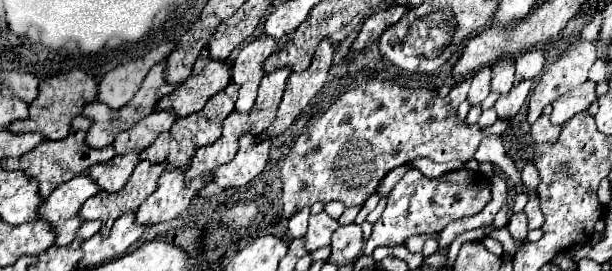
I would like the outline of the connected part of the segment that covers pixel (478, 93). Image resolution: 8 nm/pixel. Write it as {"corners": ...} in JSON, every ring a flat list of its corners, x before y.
{"corners":[[485,65,485,67,481,67,481,69,473,75,473,83,471,83,467,101,469,101,471,105,483,103,483,99,485,99,489,93,491,93,491,67]]}

